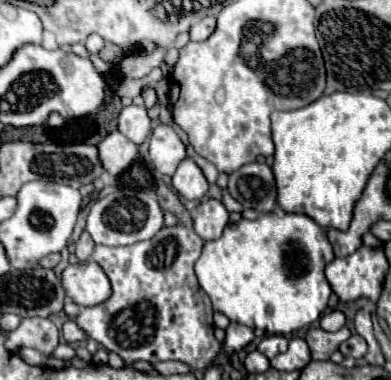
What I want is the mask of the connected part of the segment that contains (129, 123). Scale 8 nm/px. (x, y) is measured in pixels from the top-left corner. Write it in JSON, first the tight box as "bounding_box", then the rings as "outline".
{"bounding_box":[118,106,152,144],"outline":[[[126,106],[118,116],[118,130],[132,142],[142,144],[152,132],[152,120],[146,106]]]}

